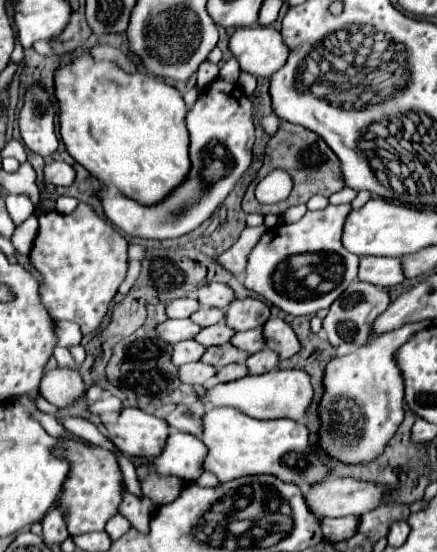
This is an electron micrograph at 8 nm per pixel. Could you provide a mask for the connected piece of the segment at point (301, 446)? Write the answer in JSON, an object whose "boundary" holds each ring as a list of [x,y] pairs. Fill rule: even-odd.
{"boundary":[[[213,408],[205,414],[203,434],[199,436],[209,448],[203,464],[203,472],[211,472],[221,484],[251,474],[273,474],[285,482],[319,482],[327,476],[321,462],[323,452],[309,444],[309,430],[305,424],[279,418],[279,420],[255,420],[241,414],[235,408]]]}

